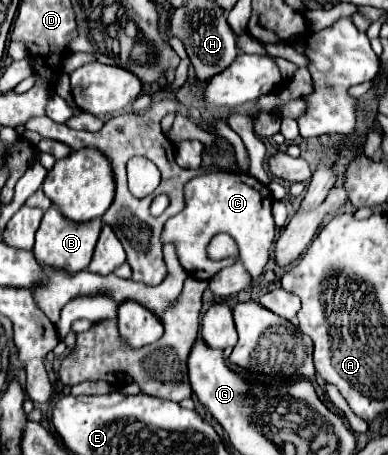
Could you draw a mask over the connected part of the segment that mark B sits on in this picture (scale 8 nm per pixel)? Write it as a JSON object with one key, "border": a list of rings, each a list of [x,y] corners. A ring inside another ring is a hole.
{"border":[[[51,207],[45,211],[41,227],[37,229],[33,255],[45,267],[57,267],[57,271],[65,271],[67,275],[75,275],[77,271],[87,269],[89,259],[93,257],[93,249],[95,249],[101,227],[103,227],[101,219],[93,219],[87,223],[73,223],[73,221],[61,217],[61,213],[55,207]]]}

